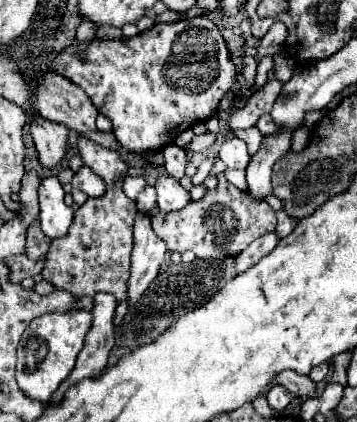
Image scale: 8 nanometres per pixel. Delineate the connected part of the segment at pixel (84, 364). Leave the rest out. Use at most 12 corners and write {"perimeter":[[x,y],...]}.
{"perimeter":[[97,294],[93,328],[75,370],[53,392],[57,406],[83,378],[101,376],[115,346],[113,294]]}

